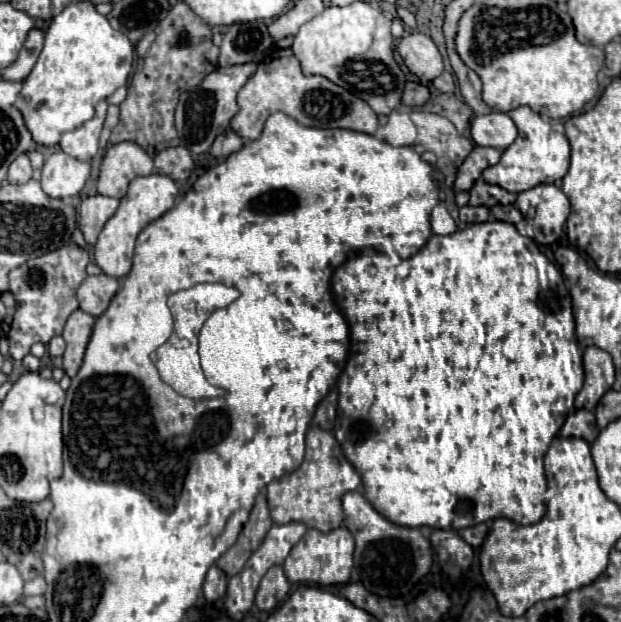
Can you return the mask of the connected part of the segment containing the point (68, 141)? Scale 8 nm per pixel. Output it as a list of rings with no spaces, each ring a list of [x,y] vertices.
[[[102,100],[96,106],[96,114],[92,120],[82,124],[78,130],[66,132],[62,136],[60,148],[78,160],[90,162],[98,154],[98,138],[102,132],[102,124],[106,120],[106,108],[108,108],[108,104]]]

